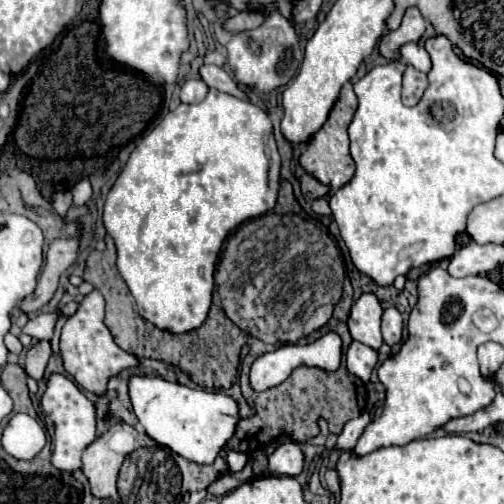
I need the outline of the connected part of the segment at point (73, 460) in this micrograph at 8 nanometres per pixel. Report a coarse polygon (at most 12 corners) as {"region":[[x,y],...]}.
{"region":[[49,376],[51,464],[73,474],[95,440],[95,406],[71,378]]}

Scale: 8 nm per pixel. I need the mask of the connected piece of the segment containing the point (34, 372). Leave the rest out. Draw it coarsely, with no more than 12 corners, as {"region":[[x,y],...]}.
{"region":[[51,342],[27,350],[23,362],[27,376],[43,380],[51,354]]}

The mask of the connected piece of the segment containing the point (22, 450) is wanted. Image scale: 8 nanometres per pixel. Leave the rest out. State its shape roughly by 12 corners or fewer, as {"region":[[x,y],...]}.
{"region":[[15,414],[1,439],[15,432],[15,456],[35,458],[47,442],[43,426],[29,414]]}

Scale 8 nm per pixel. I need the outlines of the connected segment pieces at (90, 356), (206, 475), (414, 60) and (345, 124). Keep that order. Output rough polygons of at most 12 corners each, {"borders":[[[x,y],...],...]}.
{"borders":[[[93,290],[61,330],[65,372],[105,396],[107,382],[139,366],[103,322]],[[219,456],[211,466],[185,462],[183,494],[213,484],[227,472]],[[405,44],[403,62],[429,72],[431,60],[423,44]],[[343,90],[301,166],[331,190],[355,172],[347,128],[357,96]]]}

